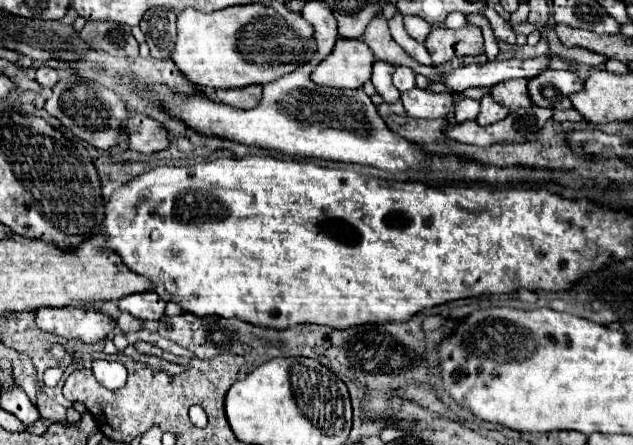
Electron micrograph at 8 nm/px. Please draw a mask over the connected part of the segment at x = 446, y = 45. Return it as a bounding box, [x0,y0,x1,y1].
[425,25,485,65]

